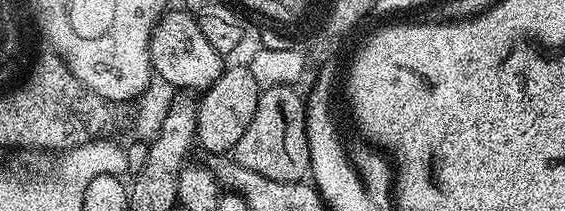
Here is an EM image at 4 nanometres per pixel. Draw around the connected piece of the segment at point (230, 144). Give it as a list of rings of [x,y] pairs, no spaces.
[[[230,63],[210,88],[205,89],[200,97],[197,109],[197,130],[195,140],[206,148],[209,154],[229,154],[243,138],[243,130],[251,123],[255,115],[255,106],[259,102],[263,89],[255,82],[255,74],[244,63]]]

